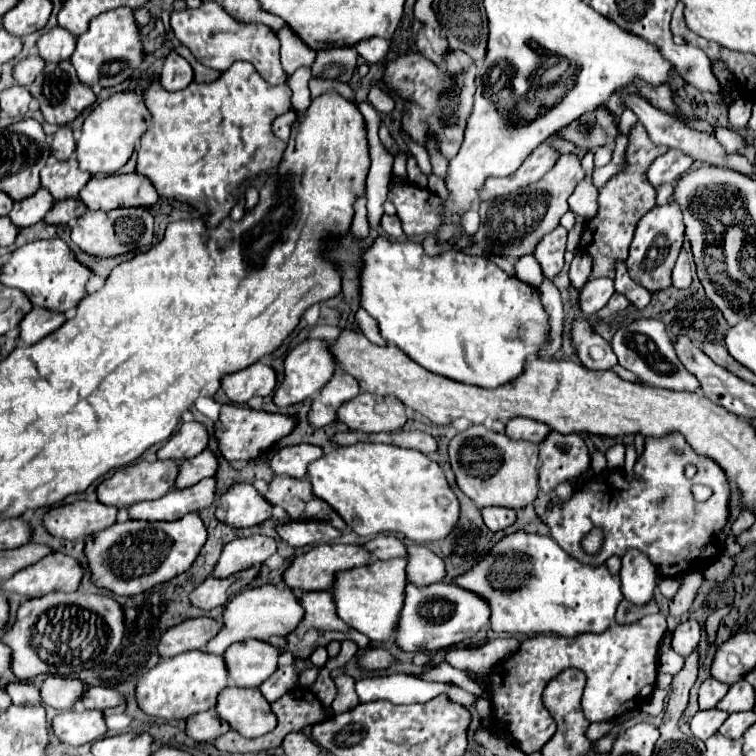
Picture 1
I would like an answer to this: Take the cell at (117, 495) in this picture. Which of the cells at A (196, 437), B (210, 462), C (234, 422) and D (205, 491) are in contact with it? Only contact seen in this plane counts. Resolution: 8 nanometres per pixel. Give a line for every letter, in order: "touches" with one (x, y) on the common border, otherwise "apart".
A: touches (169, 458)
B: touches (177, 475)
C: apart
D: touches (152, 499)

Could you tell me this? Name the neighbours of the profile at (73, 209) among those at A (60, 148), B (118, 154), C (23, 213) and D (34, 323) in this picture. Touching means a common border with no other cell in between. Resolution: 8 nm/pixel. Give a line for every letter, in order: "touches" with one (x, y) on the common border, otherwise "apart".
A: apart
B: apart
C: touches (49, 210)
D: apart

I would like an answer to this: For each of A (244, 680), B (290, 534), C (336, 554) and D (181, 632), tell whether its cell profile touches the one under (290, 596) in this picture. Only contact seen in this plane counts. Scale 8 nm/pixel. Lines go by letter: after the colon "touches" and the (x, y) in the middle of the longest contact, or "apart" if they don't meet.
A: touches (254, 638)
B: apart
C: touches (290, 586)
D: touches (215, 634)

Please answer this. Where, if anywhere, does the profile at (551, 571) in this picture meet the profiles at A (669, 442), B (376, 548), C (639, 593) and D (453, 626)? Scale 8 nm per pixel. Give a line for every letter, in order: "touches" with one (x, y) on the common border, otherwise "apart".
A: touches (570, 555)
B: apart
C: touches (621, 586)
D: touches (479, 595)

